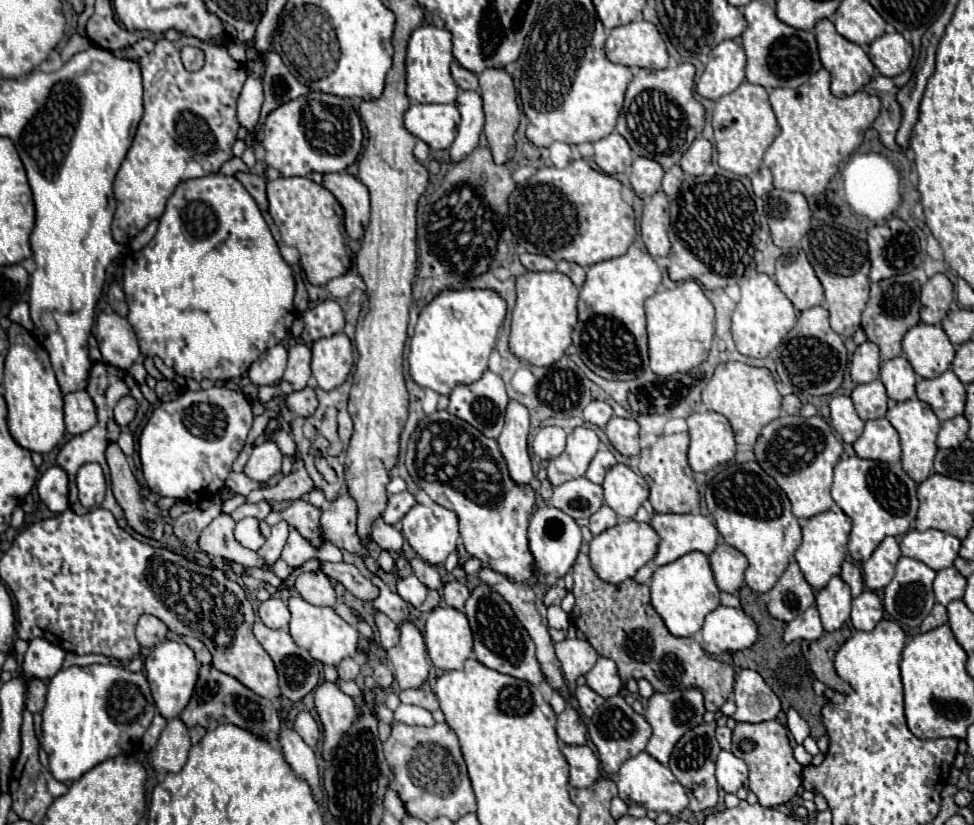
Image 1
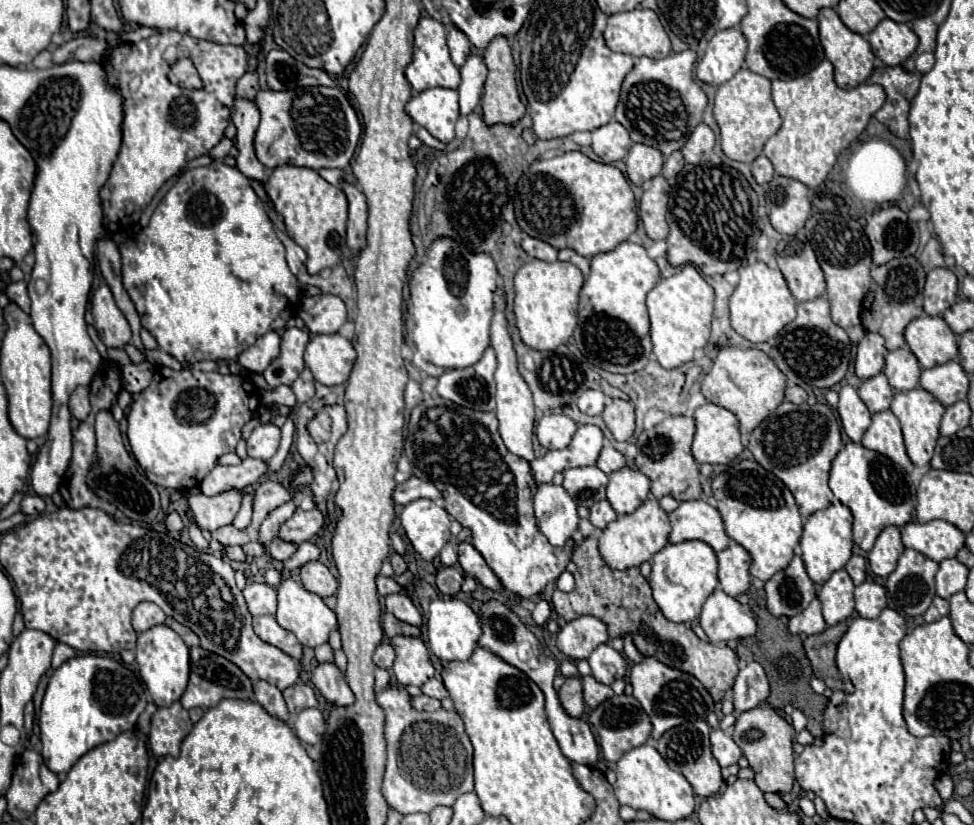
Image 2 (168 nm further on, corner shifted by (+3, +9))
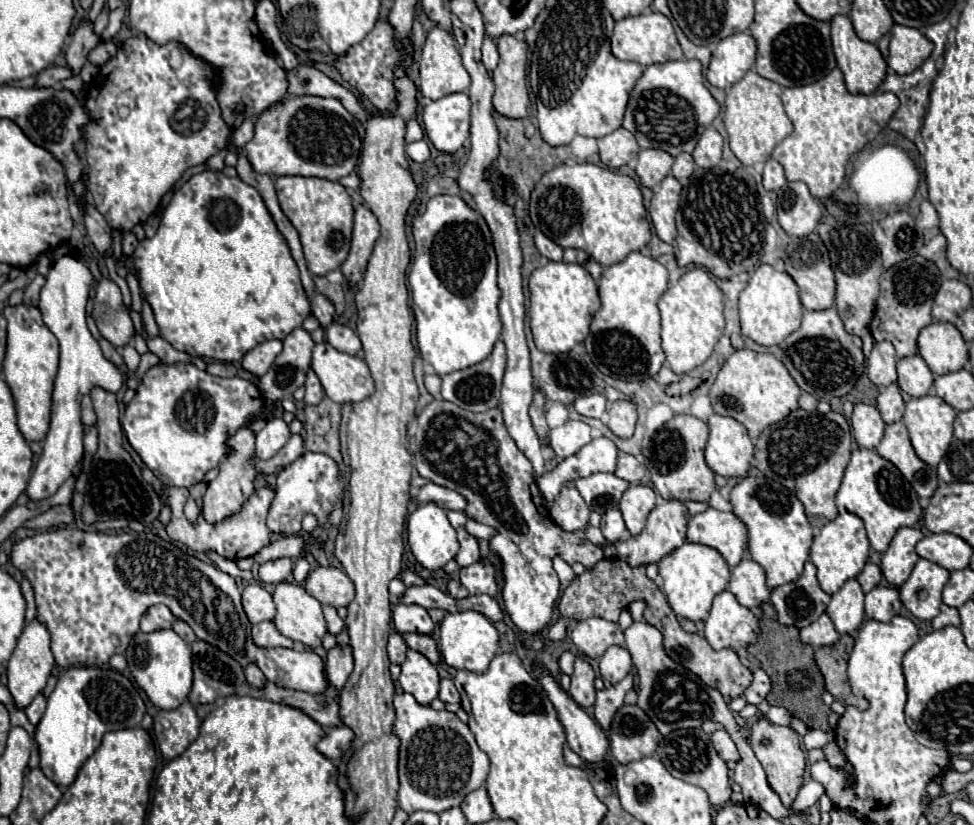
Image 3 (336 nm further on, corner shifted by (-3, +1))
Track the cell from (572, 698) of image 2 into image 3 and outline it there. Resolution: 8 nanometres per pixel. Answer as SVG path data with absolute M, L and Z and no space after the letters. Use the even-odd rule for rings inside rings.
M585 658L575 660L575 672L571 674L571 698L583 706L589 708L595 702L595 672L591 664Z

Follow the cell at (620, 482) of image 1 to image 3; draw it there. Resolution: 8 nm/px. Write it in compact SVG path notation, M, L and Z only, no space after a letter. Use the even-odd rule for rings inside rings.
M631 486L623 494L619 510L623 512L623 520L631 536L637 536L643 530L645 520L653 508L655 508L655 492L649 486Z

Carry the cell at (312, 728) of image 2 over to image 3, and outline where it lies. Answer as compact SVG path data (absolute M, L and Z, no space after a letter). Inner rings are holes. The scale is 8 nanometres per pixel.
M343 726L343 728L327 728L325 738L317 744L317 750L321 754L325 754L327 758L341 760L343 754L351 748L353 738L355 738L355 734L347 726Z

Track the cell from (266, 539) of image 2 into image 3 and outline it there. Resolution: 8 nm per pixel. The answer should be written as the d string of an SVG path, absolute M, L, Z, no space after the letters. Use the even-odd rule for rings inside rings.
M303 452L295 462L285 466L277 474L275 498L269 506L267 526L275 534L289 534L289 536L299 534L301 532L301 520L307 512L317 516L319 526L325 526L329 514L337 506L343 506L341 492L343 492L343 482L339 478L337 462L323 452Z

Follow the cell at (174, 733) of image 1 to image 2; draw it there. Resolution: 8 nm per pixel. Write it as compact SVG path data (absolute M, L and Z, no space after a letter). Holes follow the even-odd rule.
M175 702L169 708L157 708L151 720L151 732L149 732L149 748L157 758L163 756L179 756L179 746L183 738L191 732L193 724L189 720L189 714L185 708L181 708L179 702Z

